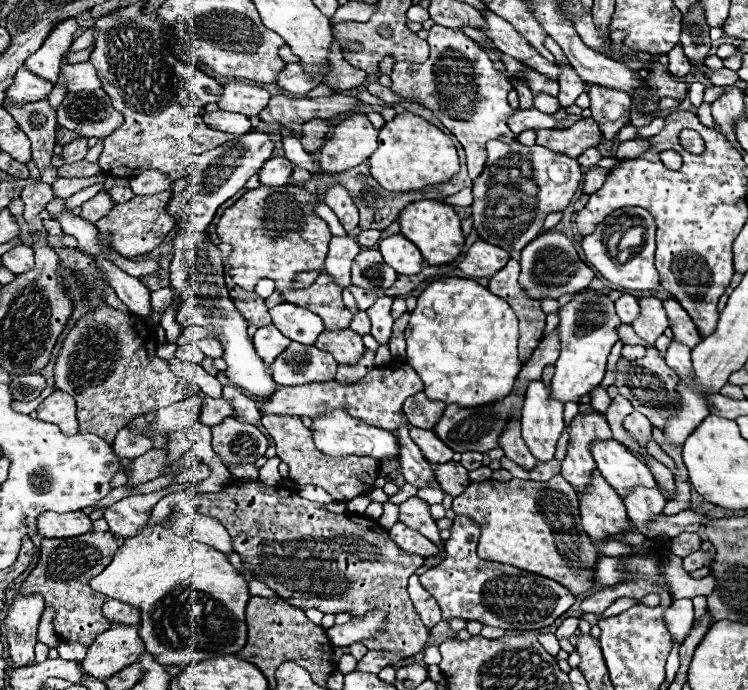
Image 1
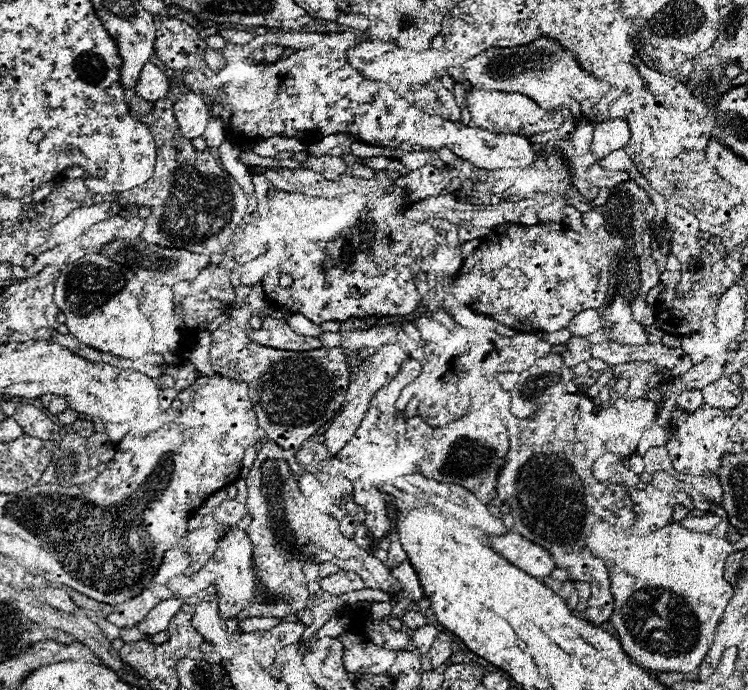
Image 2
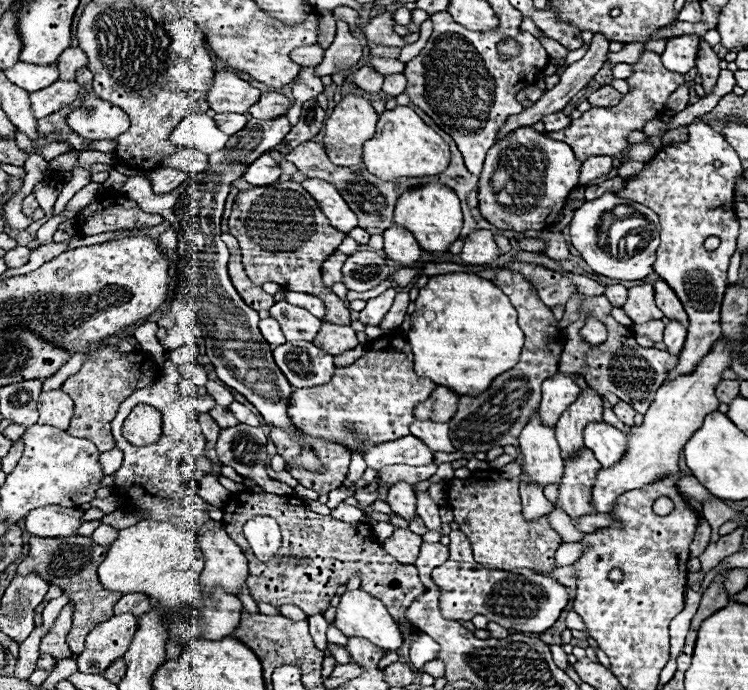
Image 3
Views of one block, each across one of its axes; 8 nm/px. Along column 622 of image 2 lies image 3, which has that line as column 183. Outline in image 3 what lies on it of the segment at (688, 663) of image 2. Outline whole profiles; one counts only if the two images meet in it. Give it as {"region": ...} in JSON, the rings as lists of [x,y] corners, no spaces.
{"region":[[[142,520],[130,528],[120,530],[118,540],[110,546],[104,562],[98,566],[100,582],[110,592],[136,592],[146,594],[150,600],[156,600],[156,604],[166,606],[166,618],[168,624],[168,640],[174,640],[180,648],[186,648],[192,638],[204,638],[204,640],[224,640],[226,636],[232,636],[234,630],[240,626],[240,612],[242,612],[242,600],[234,594],[226,594],[224,588],[214,588],[210,596],[204,594],[204,586],[200,592],[200,574],[204,568],[204,554],[200,546],[196,544],[196,534],[188,528],[176,528],[168,522],[154,522],[154,520]]]}

